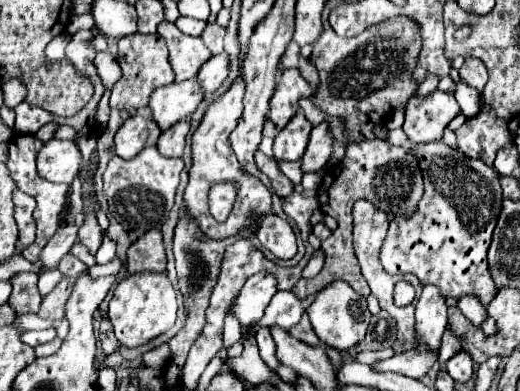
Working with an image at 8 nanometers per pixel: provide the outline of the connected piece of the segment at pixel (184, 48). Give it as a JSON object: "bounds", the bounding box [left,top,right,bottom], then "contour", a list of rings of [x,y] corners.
{"bounds":[157,21,211,81],"contour":[[[163,21],[157,27],[157,33],[167,41],[169,63],[175,71],[175,81],[185,81],[197,75],[199,67],[211,57],[211,51],[199,41],[199,37],[191,37],[181,33],[173,23]]]}

